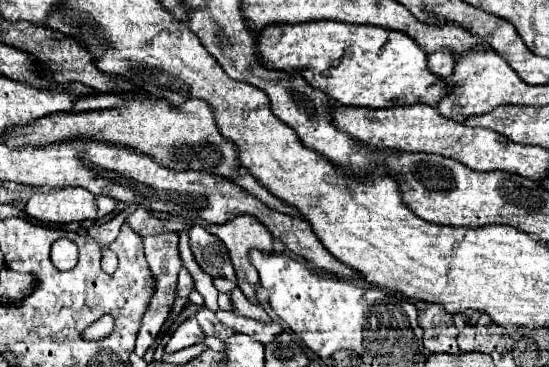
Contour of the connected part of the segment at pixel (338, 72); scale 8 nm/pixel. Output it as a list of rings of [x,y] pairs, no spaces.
[[[309,21],[297,25],[269,25],[259,35],[259,59],[271,69],[299,71],[309,85],[321,89],[327,97],[339,101],[341,105],[355,107],[395,107],[405,103],[429,103],[437,105],[445,93],[449,93],[449,83],[437,79],[429,71],[427,53],[405,33],[393,29],[381,29],[373,25],[355,25],[341,21]]]

